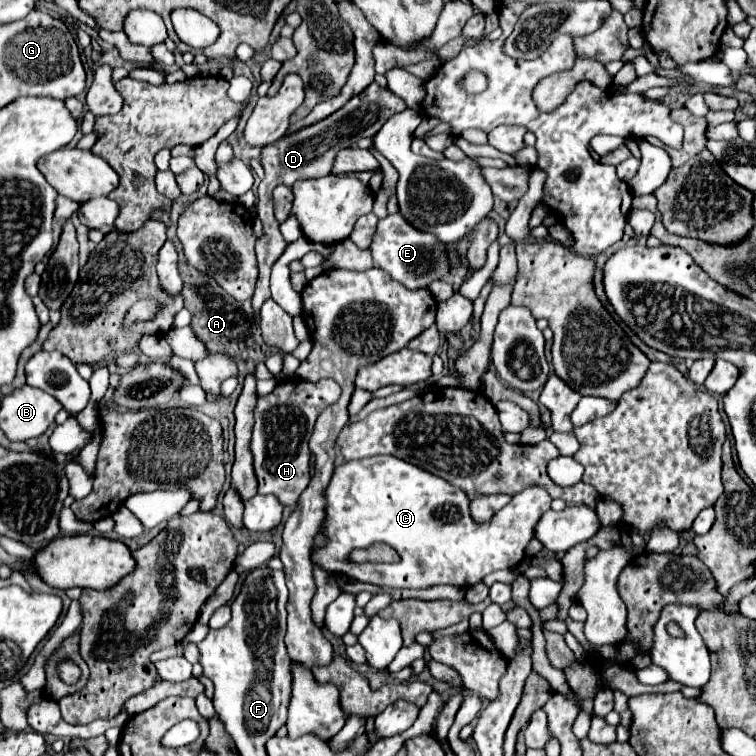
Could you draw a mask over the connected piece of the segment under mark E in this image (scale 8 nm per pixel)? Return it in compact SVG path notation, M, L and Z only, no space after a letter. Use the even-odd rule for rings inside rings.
M389 214L387 218L379 220L377 230L373 234L371 246L375 266L383 268L391 274L393 280L401 282L407 288L427 288L433 280L447 274L447 258L445 258L445 244L439 244L439 240L433 234L425 234L415 230L405 222L399 214Z

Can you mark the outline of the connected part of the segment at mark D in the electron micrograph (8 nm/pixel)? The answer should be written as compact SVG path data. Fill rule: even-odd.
M373 82L359 96L351 98L343 108L339 108L329 118L325 118L325 120L321 120L309 128L303 128L291 136L285 136L283 140L277 140L277 142L263 148L261 164L265 168L265 178L261 180L259 192L257 192L257 196L259 196L257 216L263 222L263 236L255 244L255 252L257 252L257 260L259 260L259 280L257 280L255 294L251 298L255 312L259 312L263 302L271 298L271 294L269 294L271 266L275 264L275 260L279 260L279 256L283 254L283 250L287 246L287 242L283 240L283 236L279 232L279 222L273 216L273 204L271 204L273 188L277 188L279 184L287 184L291 188L297 180L327 176L331 172L333 160L335 160L339 150L353 146L361 138L371 138L385 124L385 120L389 120L397 112L403 112L405 108L407 108L407 104L403 98L395 96L391 90L381 88L379 84Z

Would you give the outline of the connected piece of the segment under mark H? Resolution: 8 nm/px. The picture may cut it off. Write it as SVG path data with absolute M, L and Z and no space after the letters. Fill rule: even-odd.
M323 378L319 382L285 382L279 384L269 396L259 396L255 406L255 428L251 438L251 452L255 458L255 474L261 494L273 494L283 506L297 504L301 492L309 484L309 436L317 416L333 404L341 394L335 380Z

